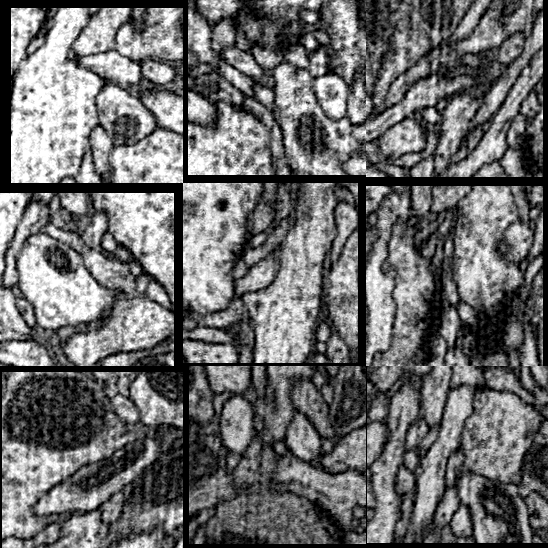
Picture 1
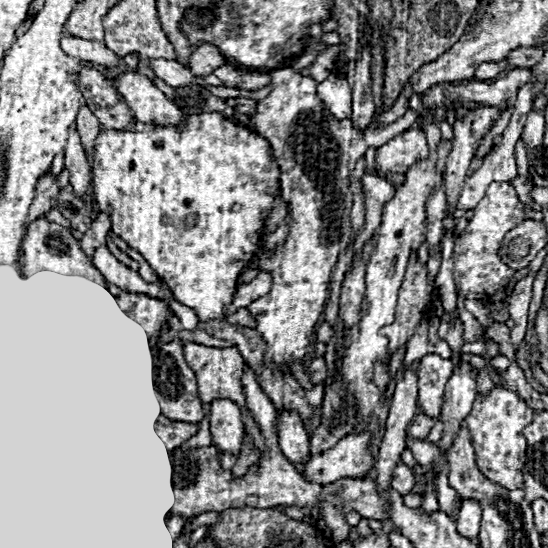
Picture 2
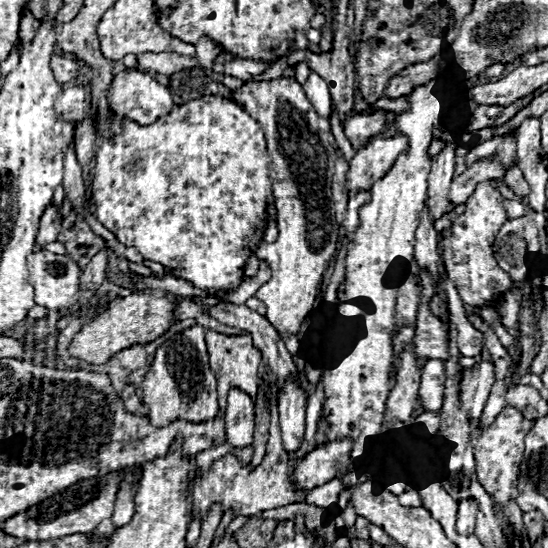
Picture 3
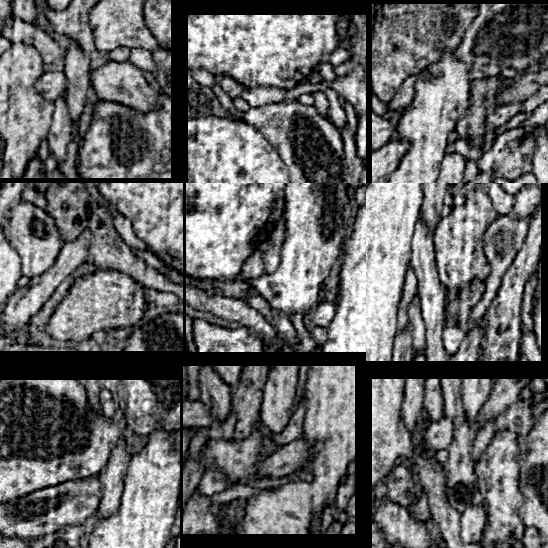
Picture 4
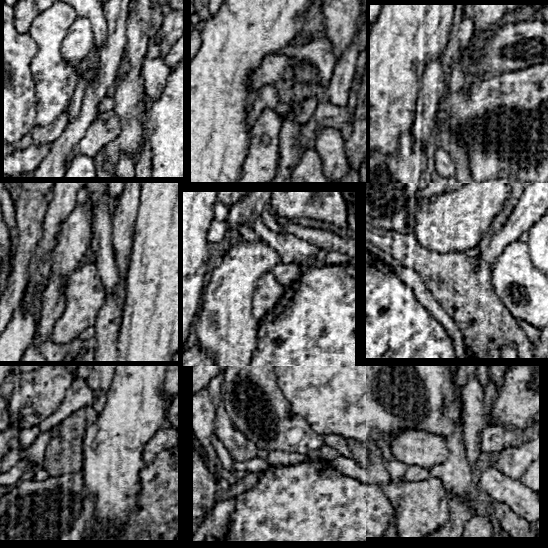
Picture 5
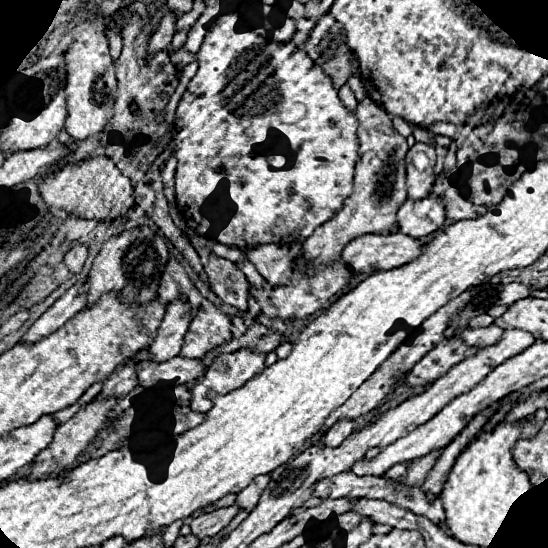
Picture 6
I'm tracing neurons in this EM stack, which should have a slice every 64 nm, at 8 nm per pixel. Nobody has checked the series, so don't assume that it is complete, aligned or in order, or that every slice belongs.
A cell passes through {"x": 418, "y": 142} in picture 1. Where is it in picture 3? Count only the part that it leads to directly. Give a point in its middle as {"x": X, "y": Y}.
{"x": 365, "y": 170}

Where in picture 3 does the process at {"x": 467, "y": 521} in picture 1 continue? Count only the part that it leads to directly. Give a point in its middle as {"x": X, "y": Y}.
{"x": 467, "y": 510}

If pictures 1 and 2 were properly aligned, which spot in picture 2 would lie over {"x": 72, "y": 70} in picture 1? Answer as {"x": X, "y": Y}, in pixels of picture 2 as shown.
{"x": 63, "y": 52}

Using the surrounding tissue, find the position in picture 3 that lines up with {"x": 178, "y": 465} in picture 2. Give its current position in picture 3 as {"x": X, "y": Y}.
{"x": 195, "y": 476}

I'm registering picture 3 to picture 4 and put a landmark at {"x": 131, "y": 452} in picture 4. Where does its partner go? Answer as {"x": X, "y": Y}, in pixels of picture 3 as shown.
{"x": 148, "y": 450}

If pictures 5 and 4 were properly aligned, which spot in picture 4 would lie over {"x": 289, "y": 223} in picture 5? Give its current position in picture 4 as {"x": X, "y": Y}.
{"x": 249, "y": 319}

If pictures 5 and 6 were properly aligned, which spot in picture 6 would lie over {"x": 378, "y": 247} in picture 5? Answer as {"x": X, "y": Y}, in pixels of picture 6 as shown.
{"x": 173, "y": 217}

